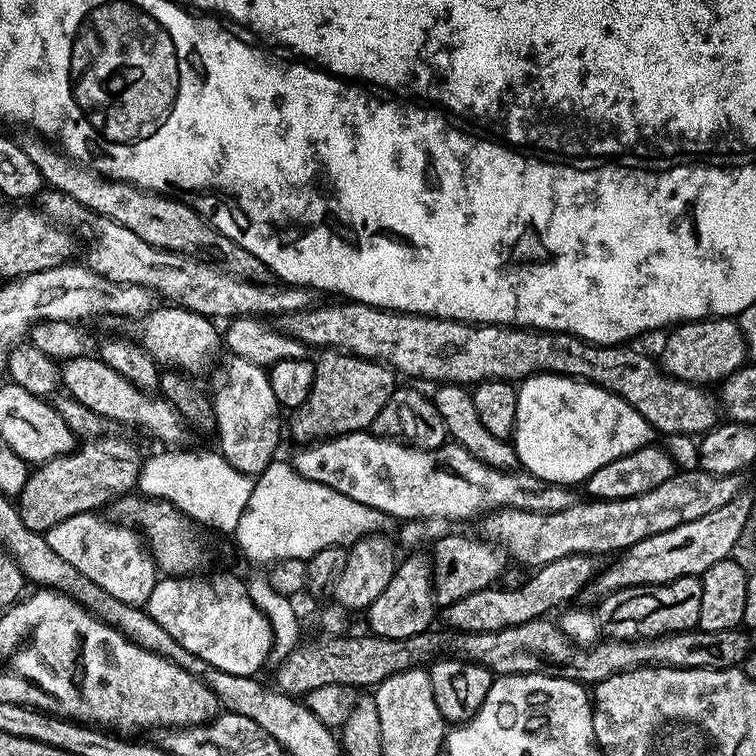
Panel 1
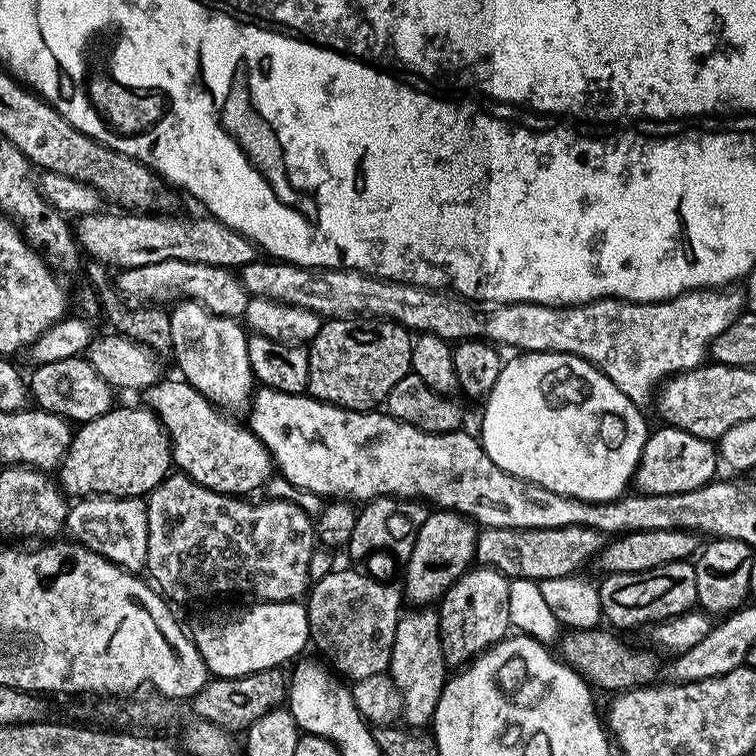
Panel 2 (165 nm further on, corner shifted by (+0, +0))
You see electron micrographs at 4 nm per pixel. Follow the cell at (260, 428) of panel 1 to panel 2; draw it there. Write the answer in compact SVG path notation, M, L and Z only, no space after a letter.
M180 300L171 309L170 312L170 334L172 335L172 350L170 353L171 359L176 359L176 364L180 367L179 375L183 379L187 380L188 383L194 385L203 396L208 399L212 404L215 404L217 408L221 410L232 410L228 408L241 408L241 410L247 409L249 407L250 401L254 395L254 377L252 371L250 370L250 358L248 357L248 337L249 333L246 331L243 323L239 319L233 318L231 316L219 316L214 314L210 310L206 310L198 302L193 300Z

